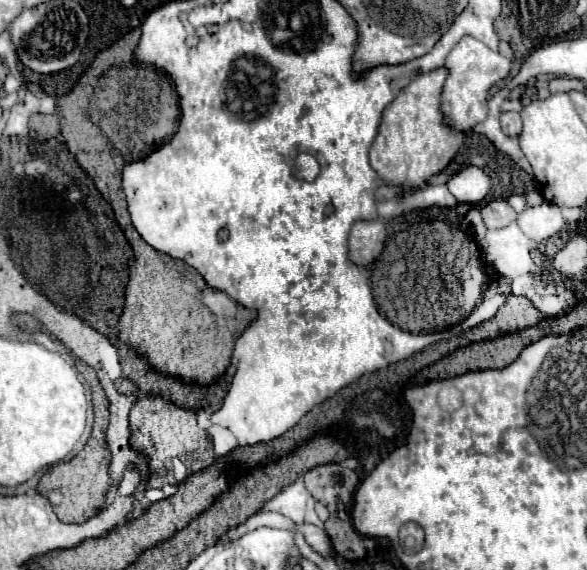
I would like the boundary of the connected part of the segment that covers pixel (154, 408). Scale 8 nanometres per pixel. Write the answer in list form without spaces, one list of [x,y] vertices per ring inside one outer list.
[[[155,395],[141,397],[129,415],[131,423],[131,445],[143,451],[149,457],[149,487],[179,485],[189,473],[197,473],[209,467],[215,459],[213,443],[207,437],[207,431],[197,425],[197,411],[177,407],[173,401]]]

